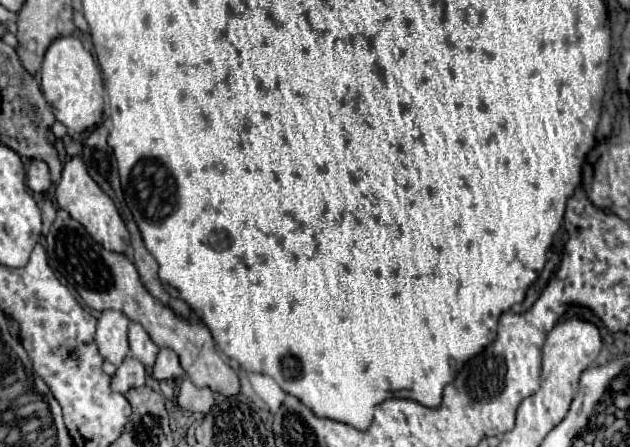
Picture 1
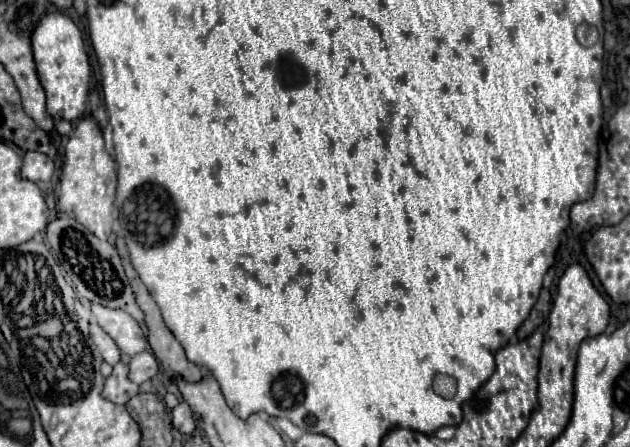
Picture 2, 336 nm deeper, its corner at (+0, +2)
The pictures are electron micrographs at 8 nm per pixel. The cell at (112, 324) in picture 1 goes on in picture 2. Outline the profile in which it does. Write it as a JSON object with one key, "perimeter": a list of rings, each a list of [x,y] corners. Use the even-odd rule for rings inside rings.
{"perimeter":[[[96,322],[90,324],[90,338],[92,338],[92,342],[96,344],[96,348],[100,350],[102,358],[104,358],[110,366],[114,366],[116,362],[120,362],[120,350],[116,348],[114,340],[112,340]]]}

